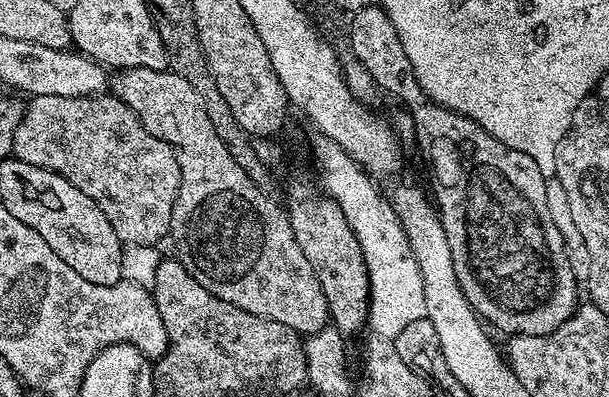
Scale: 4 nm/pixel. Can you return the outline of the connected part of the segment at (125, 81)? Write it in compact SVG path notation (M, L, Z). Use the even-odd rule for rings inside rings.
M128 67L119 70L117 75L118 91L116 91L116 97L124 105L128 105L132 109L132 113L136 113L136 117L140 117L144 129L148 129L148 133L152 133L152 137L160 137L176 153L176 161L180 165L180 189L172 213L170 230L172 239L178 242L177 258L182 260L183 265L188 269L188 273L192 273L192 277L196 277L196 281L200 281L200 285L204 285L204 289L208 289L208 293L244 309L256 317L268 317L272 321L280 321L280 325L288 325L288 329L298 332L303 337L309 337L327 330L328 324L331 322L330 306L324 297L324 289L320 285L312 265L308 265L308 257L304 257L304 249L300 249L300 245L292 233L289 214L283 208L281 211L266 196L269 194L263 188L256 186L252 177L248 177L248 173L244 173L244 169L240 169L240 165L236 163L236 157L232 157L232 153L228 153L228 145L224 145L224 141L220 141L220 133L216 133L216 128L212 126L212 120L208 117L208 109L204 109L204 101L200 101L200 93L196 93L196 89L192 89L192 85L188 85L188 81L184 81L184 77L180 77L176 72L169 69L157 71L156 69Z

